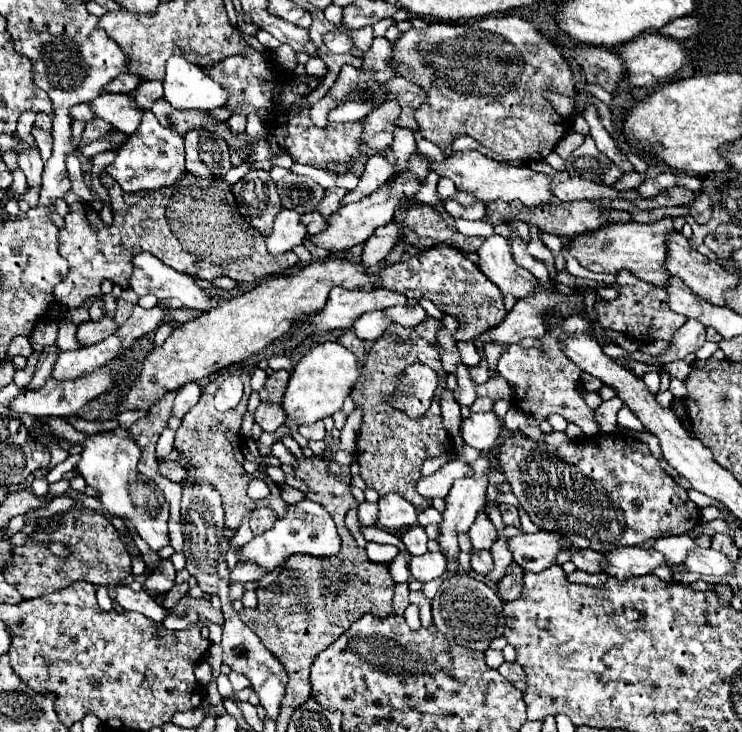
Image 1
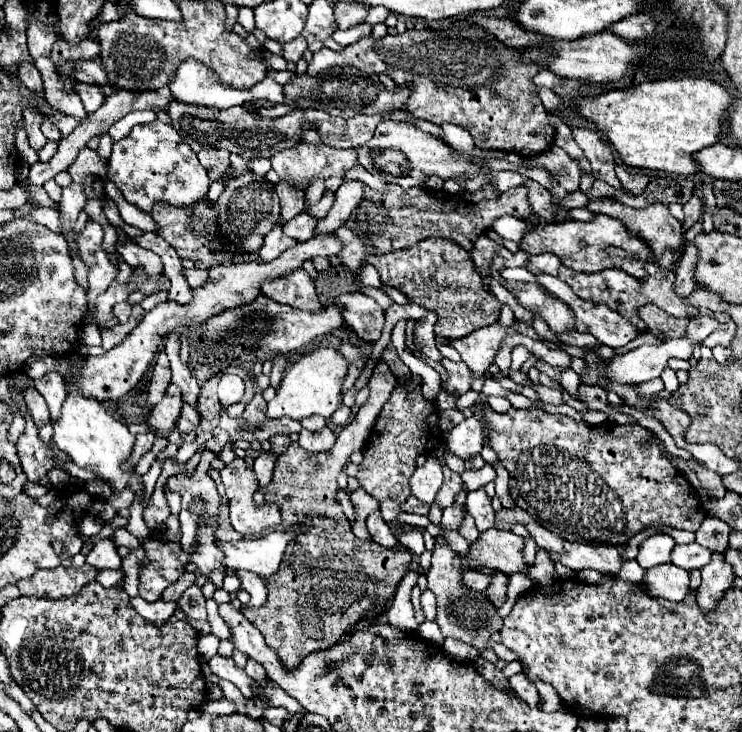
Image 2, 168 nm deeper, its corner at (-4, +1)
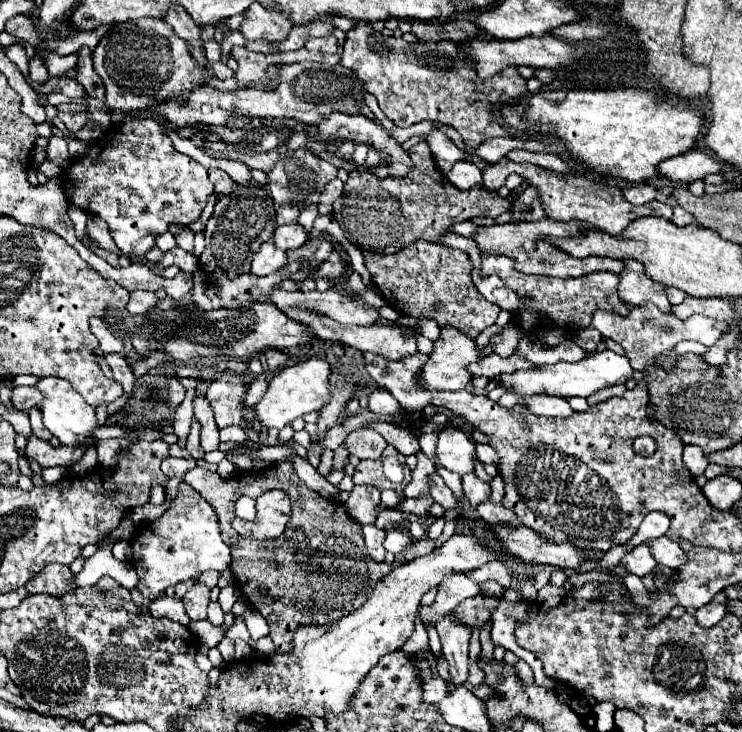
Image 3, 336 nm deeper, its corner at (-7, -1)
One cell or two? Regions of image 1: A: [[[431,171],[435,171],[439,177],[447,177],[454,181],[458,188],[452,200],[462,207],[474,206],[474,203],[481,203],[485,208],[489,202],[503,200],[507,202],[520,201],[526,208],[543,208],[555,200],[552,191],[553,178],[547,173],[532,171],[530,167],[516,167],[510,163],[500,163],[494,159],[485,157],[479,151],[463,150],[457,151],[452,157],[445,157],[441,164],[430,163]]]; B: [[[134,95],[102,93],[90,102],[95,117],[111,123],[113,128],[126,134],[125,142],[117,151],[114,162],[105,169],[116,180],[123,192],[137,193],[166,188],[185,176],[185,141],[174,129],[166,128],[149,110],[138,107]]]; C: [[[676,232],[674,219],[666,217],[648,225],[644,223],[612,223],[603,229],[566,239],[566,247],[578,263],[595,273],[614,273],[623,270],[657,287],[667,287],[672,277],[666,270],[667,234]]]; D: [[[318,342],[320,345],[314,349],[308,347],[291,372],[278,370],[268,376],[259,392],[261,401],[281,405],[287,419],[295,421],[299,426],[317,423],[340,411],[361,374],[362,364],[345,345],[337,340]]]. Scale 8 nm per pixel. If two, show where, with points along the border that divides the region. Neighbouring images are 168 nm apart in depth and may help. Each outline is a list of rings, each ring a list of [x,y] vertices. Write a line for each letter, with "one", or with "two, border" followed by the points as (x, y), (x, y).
A: two, border (458, 190), (472, 192), (479, 199), (488, 202)
B: two, border (145, 111), (142, 114), (140, 124), (128, 136)
C: one
D: two, border (291, 372), (282, 394), (281, 405)

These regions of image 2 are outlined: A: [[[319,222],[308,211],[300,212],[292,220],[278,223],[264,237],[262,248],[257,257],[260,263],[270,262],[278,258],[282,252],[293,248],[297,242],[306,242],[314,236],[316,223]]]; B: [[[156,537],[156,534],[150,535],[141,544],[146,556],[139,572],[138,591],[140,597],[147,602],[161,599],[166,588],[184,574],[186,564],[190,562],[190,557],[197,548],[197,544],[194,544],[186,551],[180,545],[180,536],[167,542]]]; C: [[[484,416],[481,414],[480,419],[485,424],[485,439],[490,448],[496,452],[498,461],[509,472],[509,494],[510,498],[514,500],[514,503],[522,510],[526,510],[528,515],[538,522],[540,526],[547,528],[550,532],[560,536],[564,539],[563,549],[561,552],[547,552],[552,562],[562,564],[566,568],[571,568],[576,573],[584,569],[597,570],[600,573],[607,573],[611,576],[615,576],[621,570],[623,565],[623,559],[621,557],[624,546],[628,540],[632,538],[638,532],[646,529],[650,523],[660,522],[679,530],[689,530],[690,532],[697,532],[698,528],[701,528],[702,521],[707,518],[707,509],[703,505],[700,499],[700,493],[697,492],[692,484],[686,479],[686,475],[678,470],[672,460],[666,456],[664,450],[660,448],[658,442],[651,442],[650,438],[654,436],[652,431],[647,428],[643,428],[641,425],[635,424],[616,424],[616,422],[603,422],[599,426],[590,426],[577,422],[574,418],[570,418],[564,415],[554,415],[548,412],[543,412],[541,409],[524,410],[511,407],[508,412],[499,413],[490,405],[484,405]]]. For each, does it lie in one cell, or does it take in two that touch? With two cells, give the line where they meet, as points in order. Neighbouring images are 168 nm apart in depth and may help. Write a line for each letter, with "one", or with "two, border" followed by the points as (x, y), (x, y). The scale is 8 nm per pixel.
A: two, border (281, 223), (282, 230), (297, 241)
B: one
C: two, border (565, 541), (588, 544), (620, 544), (623, 546)

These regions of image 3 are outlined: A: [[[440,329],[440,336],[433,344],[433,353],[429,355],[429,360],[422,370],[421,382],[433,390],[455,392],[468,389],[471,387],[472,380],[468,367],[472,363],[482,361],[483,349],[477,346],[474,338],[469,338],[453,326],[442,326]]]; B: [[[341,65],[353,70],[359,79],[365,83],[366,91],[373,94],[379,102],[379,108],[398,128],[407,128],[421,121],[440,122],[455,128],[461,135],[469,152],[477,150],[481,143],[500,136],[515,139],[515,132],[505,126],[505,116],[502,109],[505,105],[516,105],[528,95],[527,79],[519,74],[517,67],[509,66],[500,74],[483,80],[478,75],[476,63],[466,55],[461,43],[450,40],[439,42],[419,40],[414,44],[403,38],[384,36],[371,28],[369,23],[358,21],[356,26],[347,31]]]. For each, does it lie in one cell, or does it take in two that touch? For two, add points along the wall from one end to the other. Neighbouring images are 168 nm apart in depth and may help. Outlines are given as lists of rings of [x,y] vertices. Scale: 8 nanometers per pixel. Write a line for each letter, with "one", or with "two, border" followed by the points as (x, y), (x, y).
A: one
B: one

